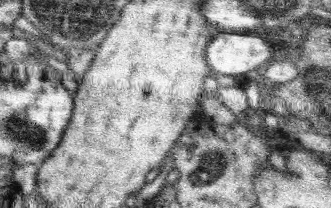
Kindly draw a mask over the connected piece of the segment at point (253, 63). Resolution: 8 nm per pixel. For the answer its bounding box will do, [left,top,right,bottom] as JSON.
[204,31,273,78]

